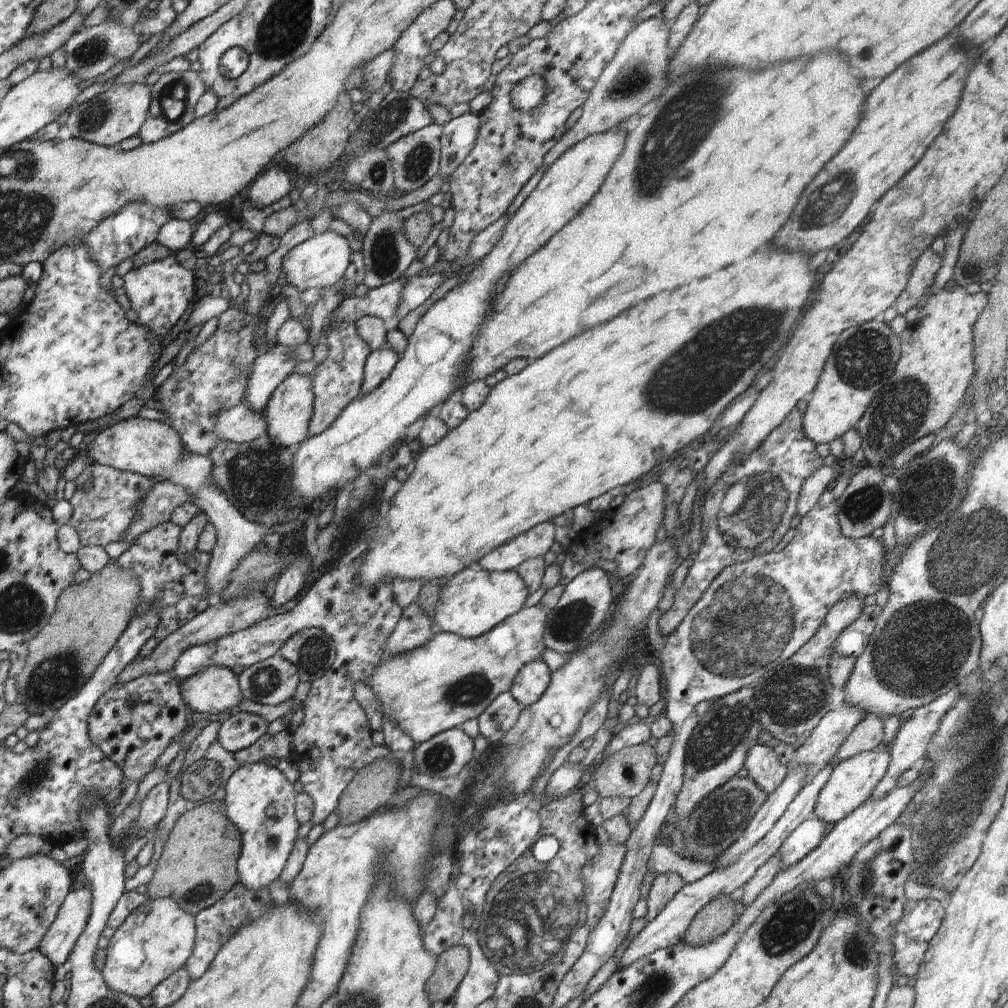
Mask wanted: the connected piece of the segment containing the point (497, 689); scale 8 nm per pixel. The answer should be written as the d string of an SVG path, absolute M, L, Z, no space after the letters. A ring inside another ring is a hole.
M544 605L524 607L492 630L473 639L437 630L426 644L413 651L392 657L384 656L379 666L374 669L368 686L380 698L383 714L410 735L417 746L438 733L456 728L466 720L480 716L499 694L512 688L522 667L529 662L542 660L542 653L547 648L543 641L547 616L548 610Z

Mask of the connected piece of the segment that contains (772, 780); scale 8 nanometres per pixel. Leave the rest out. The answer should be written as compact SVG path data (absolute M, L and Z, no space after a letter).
M757 743L747 752L743 768L748 772L747 777L768 795L775 792L788 773L773 747Z

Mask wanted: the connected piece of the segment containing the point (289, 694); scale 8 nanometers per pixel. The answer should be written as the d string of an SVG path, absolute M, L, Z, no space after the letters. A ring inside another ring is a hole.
M279 652L245 667L238 680L243 698L268 706L276 706L293 698L300 681L296 666Z

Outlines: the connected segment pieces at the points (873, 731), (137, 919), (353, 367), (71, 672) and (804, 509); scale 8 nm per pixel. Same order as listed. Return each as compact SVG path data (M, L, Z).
M872 713L866 714L838 749L835 761L852 758L864 751L873 751L881 746L883 736L883 719Z
M172 897L150 899L140 905L112 935L103 967L104 983L114 992L138 997L148 996L157 984L187 963L195 943L195 915L184 912Z
M327 319L321 330L322 343L329 349L328 355L320 364L317 364L312 373L312 392L314 393L314 406L312 418L308 424L308 436L312 437L324 432L346 408L361 394L362 381L364 380L364 365L368 354L371 352L369 344L366 344L358 332L356 322L332 322Z
M110 561L83 583L70 585L58 597L58 604L48 624L30 641L26 664L16 679L19 700L30 715L50 714L73 699L90 680L104 657L114 648L120 635L135 616L137 599L141 596L139 578L130 569Z
M822 465L816 469L803 483L797 498L797 514L802 517L818 502L822 493L828 489L828 484L836 480L838 467Z

